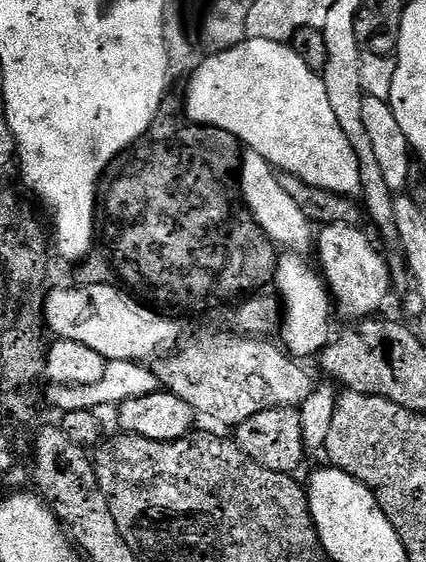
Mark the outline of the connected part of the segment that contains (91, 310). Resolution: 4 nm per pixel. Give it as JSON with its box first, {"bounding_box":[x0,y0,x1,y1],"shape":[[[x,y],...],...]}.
{"bounding_box":[42,285,179,363],"shape":[[[84,285],[79,289],[55,289],[42,302],[43,319],[48,330],[55,332],[56,338],[85,343],[85,347],[97,351],[109,361],[138,361],[151,363],[154,357],[166,358],[176,352],[179,341],[179,325],[170,316],[164,315],[158,308],[144,303],[140,298],[124,291],[117,285]]]}

